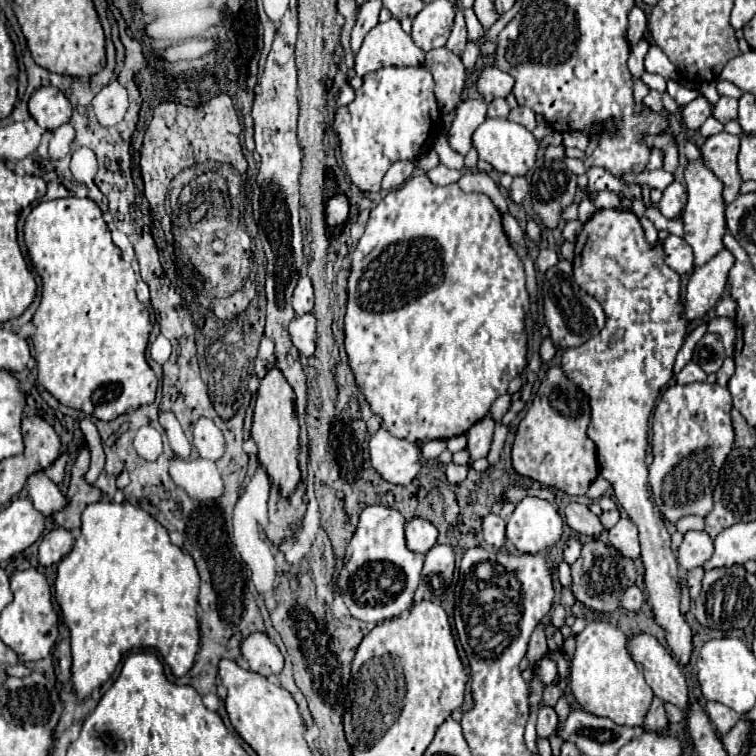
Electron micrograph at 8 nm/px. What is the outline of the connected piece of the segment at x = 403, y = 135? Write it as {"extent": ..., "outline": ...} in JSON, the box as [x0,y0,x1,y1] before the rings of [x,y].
{"extent":[333,65,441,191],"outline":[[[423,65],[385,67],[367,73],[363,87],[355,91],[355,101],[337,109],[333,127],[339,135],[343,163],[361,191],[379,191],[383,175],[395,161],[415,161],[427,151],[427,141],[431,149],[437,129],[435,121],[441,121],[433,87],[433,77]]]}

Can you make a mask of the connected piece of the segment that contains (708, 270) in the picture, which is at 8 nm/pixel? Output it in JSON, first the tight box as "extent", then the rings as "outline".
{"extent":[683,249,735,323],"outline":[[[723,249],[711,261],[707,261],[707,265],[691,273],[683,303],[683,319],[687,319],[689,323],[695,319],[703,319],[715,307],[725,291],[727,273],[733,263],[735,257],[727,249]]]}

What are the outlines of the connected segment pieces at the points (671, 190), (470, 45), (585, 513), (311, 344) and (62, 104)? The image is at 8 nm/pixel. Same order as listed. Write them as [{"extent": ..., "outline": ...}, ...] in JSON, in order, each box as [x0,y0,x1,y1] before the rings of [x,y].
[{"extent":[659,181,687,219],"outline":[[[673,181],[665,191],[663,191],[663,199],[659,201],[659,211],[663,217],[667,219],[675,219],[681,215],[683,205],[687,203],[687,191],[681,183]]]},{"extent":[461,42,479,76],"outline":[[[468,42],[463,55],[461,56],[461,61],[466,69],[467,76],[470,76],[476,73],[476,69],[474,67],[479,54],[479,47],[474,42]]]},{"extent":[565,503,603,537],"outline":[[[569,503],[565,505],[565,519],[569,521],[569,527],[581,535],[589,535],[589,537],[597,537],[603,531],[603,525],[599,521],[597,515],[593,515],[589,511],[587,505],[581,503]]]},{"extent":[289,313,315,355],"outline":[[[305,313],[301,317],[295,317],[289,325],[291,341],[303,355],[313,355],[315,353],[315,317],[311,313]]]},{"extent":[29,87,71,129],"outline":[[[41,87],[29,99],[29,113],[43,129],[57,129],[71,119],[71,103],[57,87]]]}]

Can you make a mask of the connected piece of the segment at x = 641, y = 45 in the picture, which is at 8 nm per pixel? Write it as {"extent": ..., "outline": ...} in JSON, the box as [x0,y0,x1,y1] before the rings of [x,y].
{"extent":[629,39,649,77],"outline":[[[641,39],[633,49],[631,49],[631,55],[629,55],[629,71],[633,73],[633,77],[641,77],[643,71],[645,71],[645,65],[643,65],[643,57],[649,49],[649,41],[647,39]]]}

